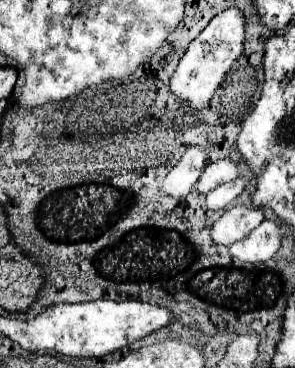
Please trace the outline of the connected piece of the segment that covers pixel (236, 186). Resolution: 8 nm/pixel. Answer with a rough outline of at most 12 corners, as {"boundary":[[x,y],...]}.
{"boundary":[[234,179],[206,195],[212,211],[228,207],[242,191],[244,179]]}

